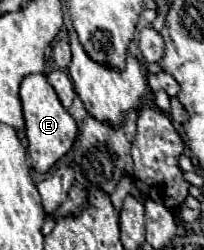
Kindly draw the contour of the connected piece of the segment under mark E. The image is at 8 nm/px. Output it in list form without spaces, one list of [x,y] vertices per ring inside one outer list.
[[[28,75],[20,85],[20,99],[24,107],[24,119],[26,119],[26,139],[28,139],[28,155],[32,161],[32,167],[38,173],[46,173],[52,169],[52,165],[64,157],[70,147],[74,145],[74,139],[78,135],[78,127],[74,117],[64,109],[60,103],[54,87],[48,83],[46,75]]]

